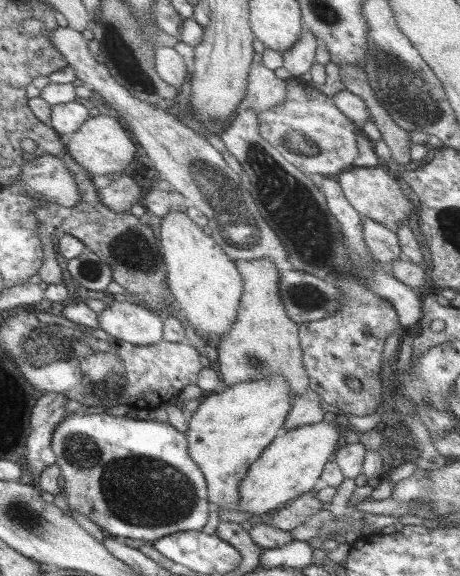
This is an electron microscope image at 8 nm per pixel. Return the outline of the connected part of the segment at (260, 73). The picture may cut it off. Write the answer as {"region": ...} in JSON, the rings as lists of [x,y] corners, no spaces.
{"region":[[[252,63],[247,76],[247,89],[240,107],[236,112],[252,109],[256,115],[280,105],[285,100],[287,83],[278,79],[274,71],[267,69],[262,63]]]}

